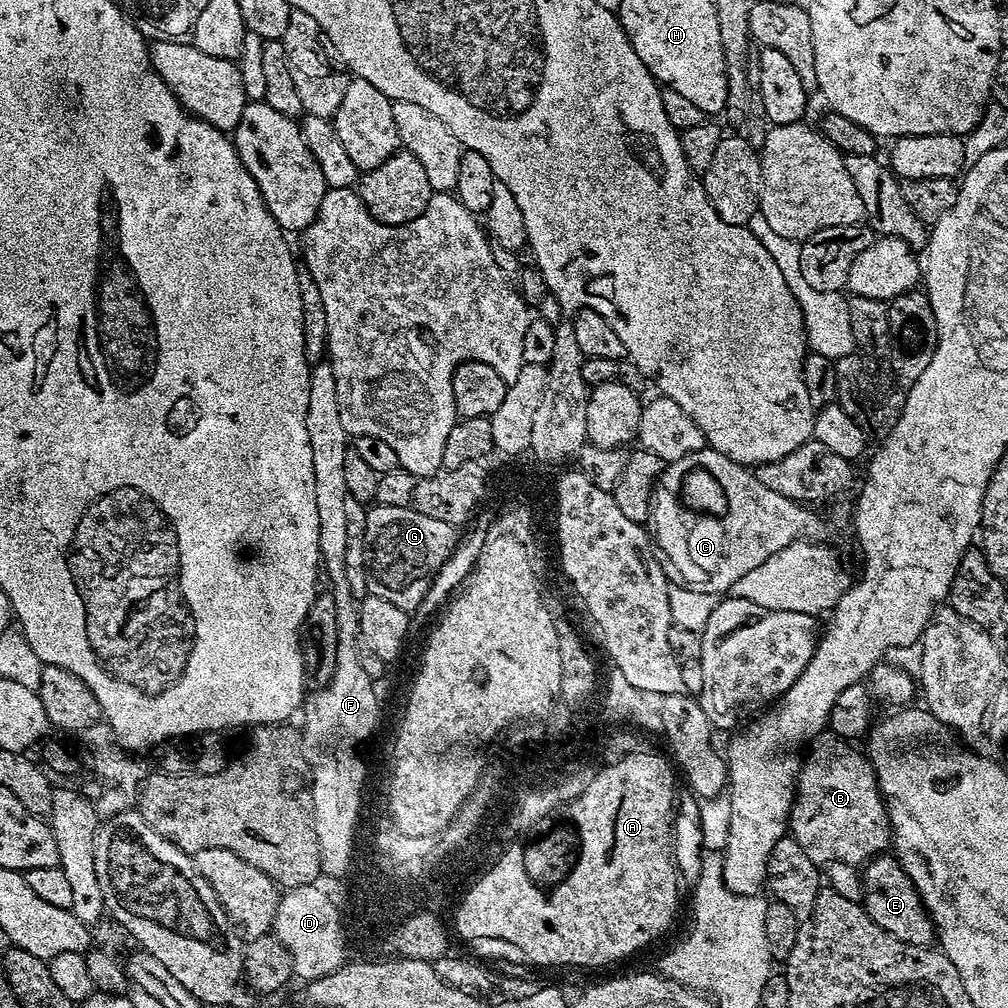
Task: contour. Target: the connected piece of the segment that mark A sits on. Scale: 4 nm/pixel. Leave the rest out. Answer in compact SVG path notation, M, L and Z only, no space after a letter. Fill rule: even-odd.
M632 752L620 757L618 762L605 763L605 768L596 777L589 779L588 796L584 800L576 800L572 808L568 808L568 816L564 816L564 824L548 836L548 840L540 840L536 848L528 848L528 852L520 852L520 848L512 848L508 856L504 856L504 864L492 872L492 876L484 879L475 888L472 896L468 896L468 905L464 905L463 920L457 937L466 936L504 936L522 945L521 952L526 950L534 957L534 965L569 964L572 968L600 968L603 964L612 964L615 960L624 960L635 954L639 948L656 940L672 924L676 916L676 907L680 904L681 874L677 869L675 850L673 848L673 823L677 813L678 787L673 765L667 755L659 756L656 752Z

